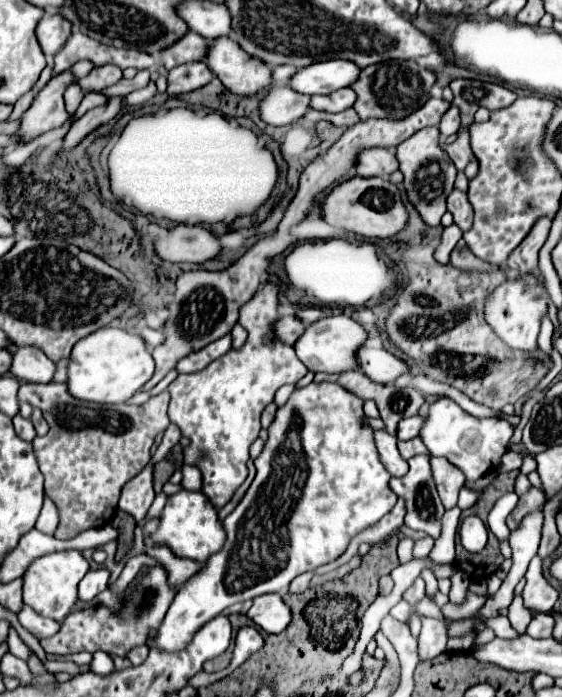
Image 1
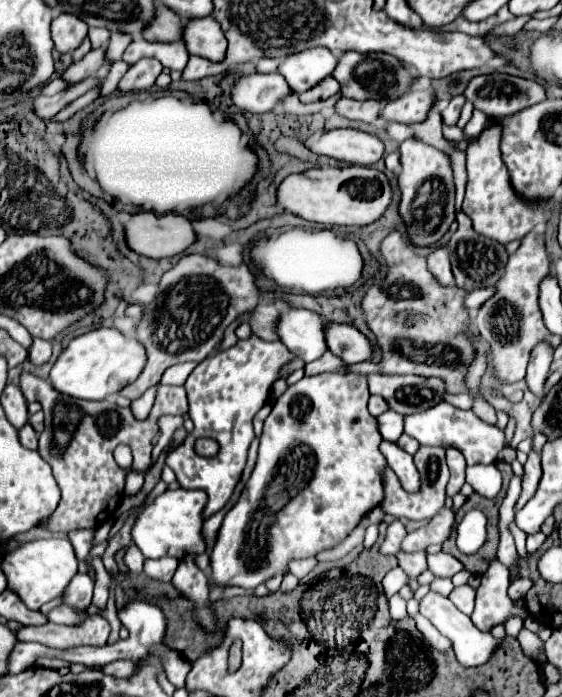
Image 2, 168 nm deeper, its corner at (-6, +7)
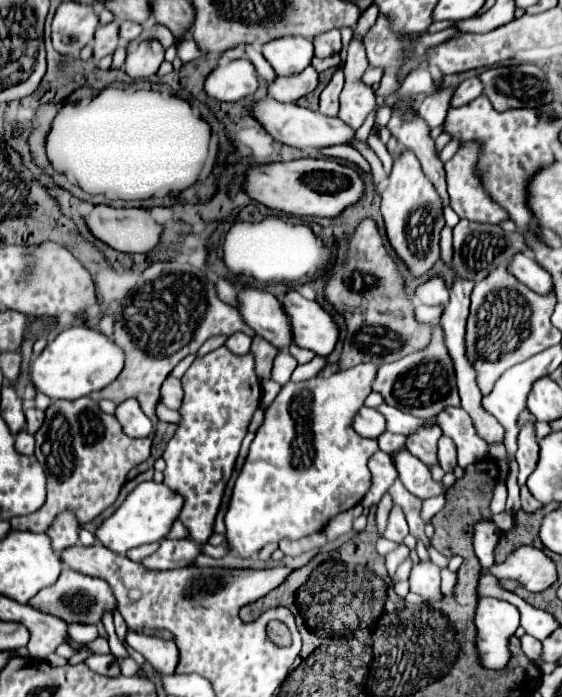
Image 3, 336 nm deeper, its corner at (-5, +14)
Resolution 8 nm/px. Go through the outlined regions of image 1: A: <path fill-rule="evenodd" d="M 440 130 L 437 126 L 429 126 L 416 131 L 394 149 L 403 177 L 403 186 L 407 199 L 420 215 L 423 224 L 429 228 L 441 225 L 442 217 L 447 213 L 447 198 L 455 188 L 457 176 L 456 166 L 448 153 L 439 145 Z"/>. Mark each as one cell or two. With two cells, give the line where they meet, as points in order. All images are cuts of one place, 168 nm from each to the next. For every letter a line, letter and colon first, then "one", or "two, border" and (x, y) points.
A: one

